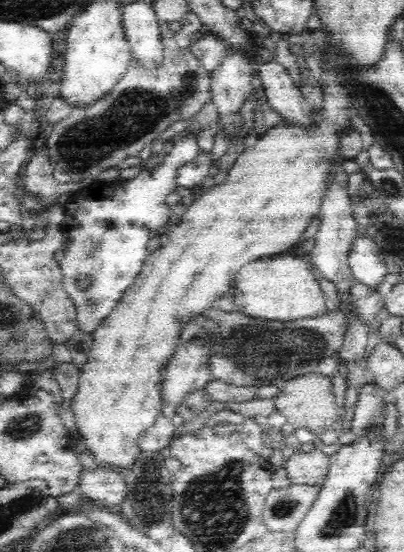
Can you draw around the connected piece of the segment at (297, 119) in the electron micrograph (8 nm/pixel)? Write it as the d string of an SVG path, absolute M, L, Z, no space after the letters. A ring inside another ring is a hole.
M275 59L258 62L256 77L262 81L267 104L281 114L283 120L308 128L312 122L313 108L293 83L287 70Z

